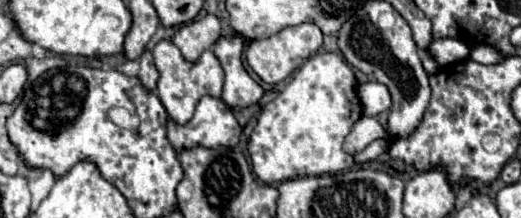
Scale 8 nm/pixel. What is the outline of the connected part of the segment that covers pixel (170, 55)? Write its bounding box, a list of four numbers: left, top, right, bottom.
[152,40,224,124]

